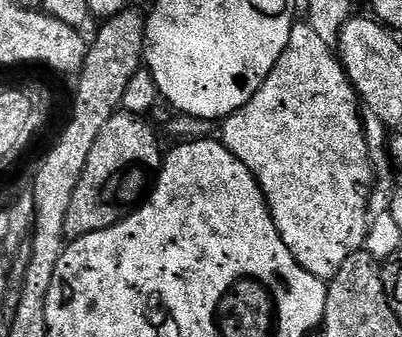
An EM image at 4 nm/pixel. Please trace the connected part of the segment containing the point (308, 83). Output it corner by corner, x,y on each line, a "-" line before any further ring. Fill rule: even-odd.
300,20
293,25
290,40
286,40
286,48
282,52
282,56
278,56
278,64
274,64
274,68
270,68
270,76
266,76
266,80
258,88
258,92
254,92
254,96
245,106
238,108
238,112
234,112
222,122
222,134
224,130
222,141
225,148
238,160
242,160
242,164
246,164
246,168
250,168
250,172
256,177
256,182
262,188
265,200
268,201
272,219
286,248
290,248
294,260
298,260
298,264
302,268
306,268
306,272
325,280
331,280
338,272
338,268
342,268
343,262
350,256
354,256
354,252
365,249
368,241
367,204
373,188
374,175
370,156
367,154
367,140
363,130
361,109
362,103
356,89
352,87
352,82
344,70
344,64
340,61
337,51
328,46
314,32
309,21

